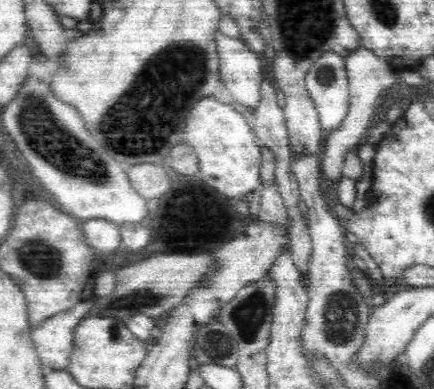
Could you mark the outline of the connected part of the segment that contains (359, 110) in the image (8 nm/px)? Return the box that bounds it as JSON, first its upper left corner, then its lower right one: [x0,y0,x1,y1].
[321,47,398,183]

